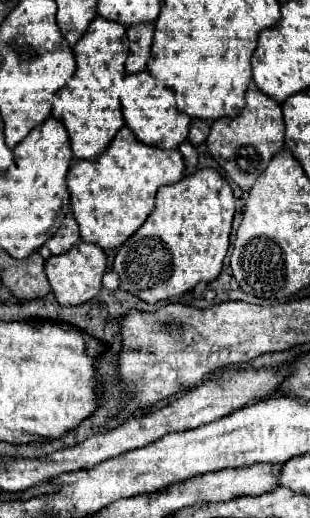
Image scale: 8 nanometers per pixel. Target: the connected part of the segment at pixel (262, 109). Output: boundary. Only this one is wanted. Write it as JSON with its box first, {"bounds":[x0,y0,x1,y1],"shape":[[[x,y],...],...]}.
{"bounds":[207,86,283,190],"shape":[[[251,86],[245,94],[245,108],[235,118],[219,118],[213,122],[207,150],[217,160],[217,164],[227,172],[227,176],[243,190],[249,190],[259,174],[267,168],[269,160],[283,148],[283,114],[281,104],[263,94],[259,88]]]}

